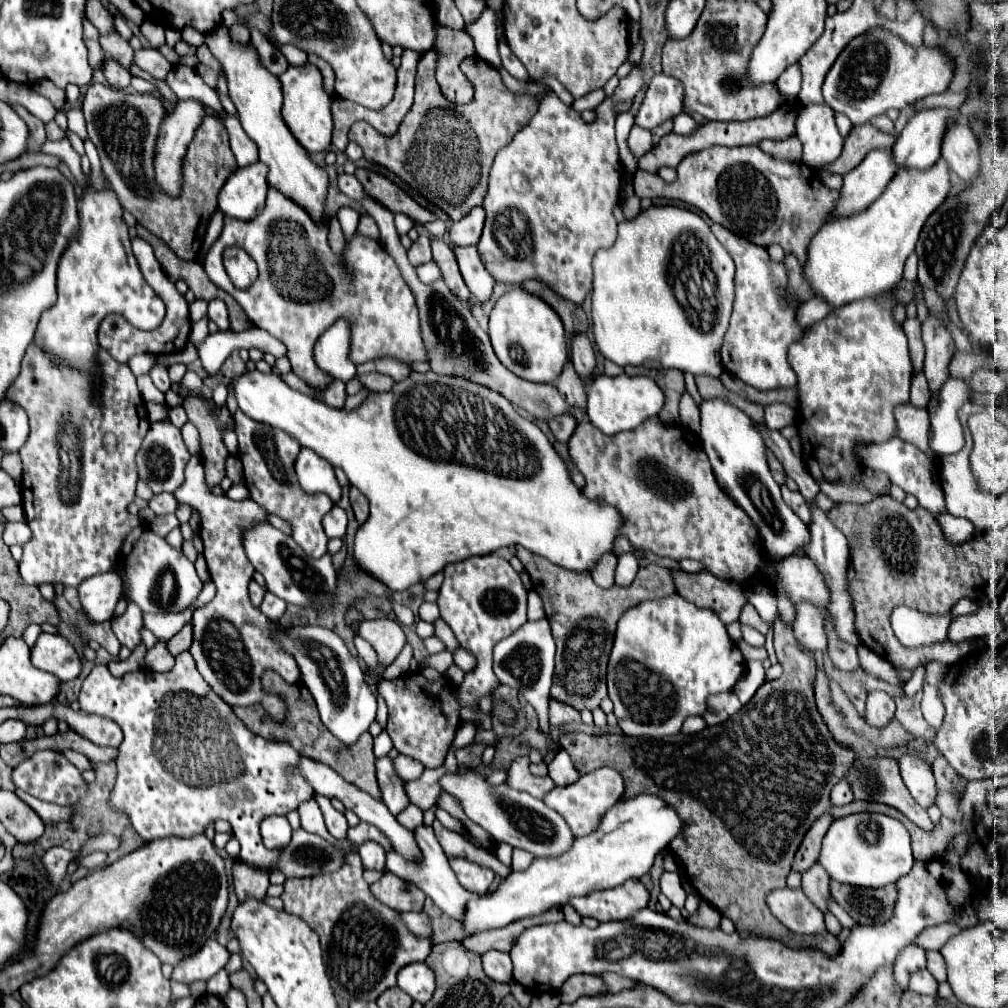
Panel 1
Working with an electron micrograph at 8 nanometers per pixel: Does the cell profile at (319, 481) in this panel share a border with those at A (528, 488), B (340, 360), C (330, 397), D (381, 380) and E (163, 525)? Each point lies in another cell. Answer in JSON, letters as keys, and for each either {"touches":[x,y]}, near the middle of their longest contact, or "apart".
{"A":{"touches":[319,455]},"B":"apart","C":"apart","D":"apart","E":"apart"}

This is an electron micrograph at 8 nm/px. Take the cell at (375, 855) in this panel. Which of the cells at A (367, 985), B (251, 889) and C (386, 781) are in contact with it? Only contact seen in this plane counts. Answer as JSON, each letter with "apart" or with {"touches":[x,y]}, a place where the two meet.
{"A":{"touches":[360,858]},"B":"apart","C":"apart"}

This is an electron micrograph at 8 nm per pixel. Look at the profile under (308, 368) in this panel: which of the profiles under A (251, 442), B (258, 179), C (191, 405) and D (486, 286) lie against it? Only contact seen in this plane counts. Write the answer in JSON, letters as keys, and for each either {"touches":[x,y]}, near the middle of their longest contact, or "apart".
{"A":"apart","B":{"touches":[251,218]},"C":"apart","D":"apart"}

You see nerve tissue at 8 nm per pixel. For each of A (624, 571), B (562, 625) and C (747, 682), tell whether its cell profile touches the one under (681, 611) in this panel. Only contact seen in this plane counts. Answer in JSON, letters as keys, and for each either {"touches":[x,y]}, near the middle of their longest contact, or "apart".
{"A":"apart","B":{"touches":[615,631]},"C":{"touches":[740,676]}}

